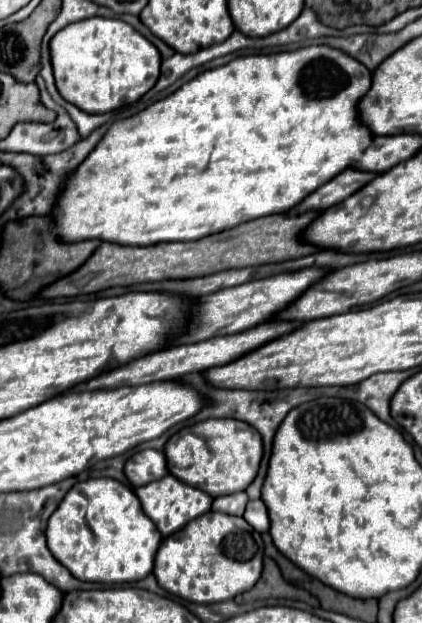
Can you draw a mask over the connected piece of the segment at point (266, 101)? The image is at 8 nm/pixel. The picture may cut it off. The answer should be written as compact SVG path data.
M311 45L273 55L237 57L223 67L205 71L167 99L157 101L141 113L111 125L111 129L105 133L105 139L101 139L101 143L97 145L97 151L93 151L93 155L89 155L89 159L85 159L85 163L77 167L73 183L65 187L65 199L61 199L61 207L53 211L53 219L57 219L57 231L61 231L61 239L91 237L123 245L153 245L161 241L193 241L209 233L231 229L251 219L259 219L273 213L285 213L297 203L301 203L307 195L317 191L321 185L331 181L335 175L339 175L347 167L353 167L357 163L357 157L369 147L373 133L359 119L359 101L365 97L369 87L371 71L365 65L357 63L357 59L351 59L349 53L329 45Z

